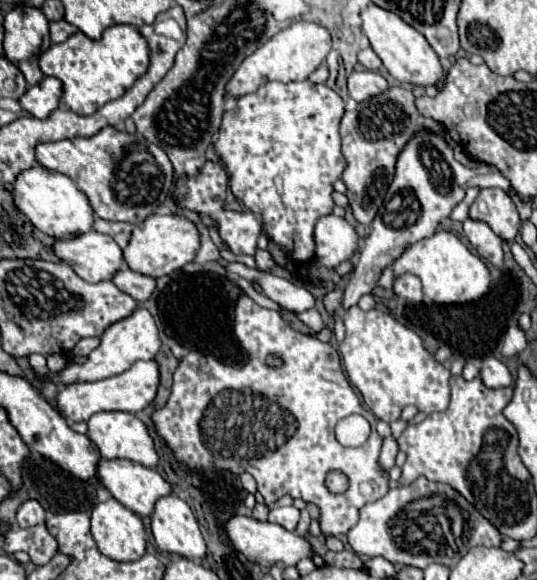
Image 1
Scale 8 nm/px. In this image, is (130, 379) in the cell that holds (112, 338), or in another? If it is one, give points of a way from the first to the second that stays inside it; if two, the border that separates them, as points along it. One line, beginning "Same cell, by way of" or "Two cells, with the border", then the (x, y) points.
Two cells, with the border (67, 385), (75, 382), (96, 382), (105, 378), (112, 378), (117, 374), (122, 374), (125, 370), (129, 370), (135, 362), (155, 359)

